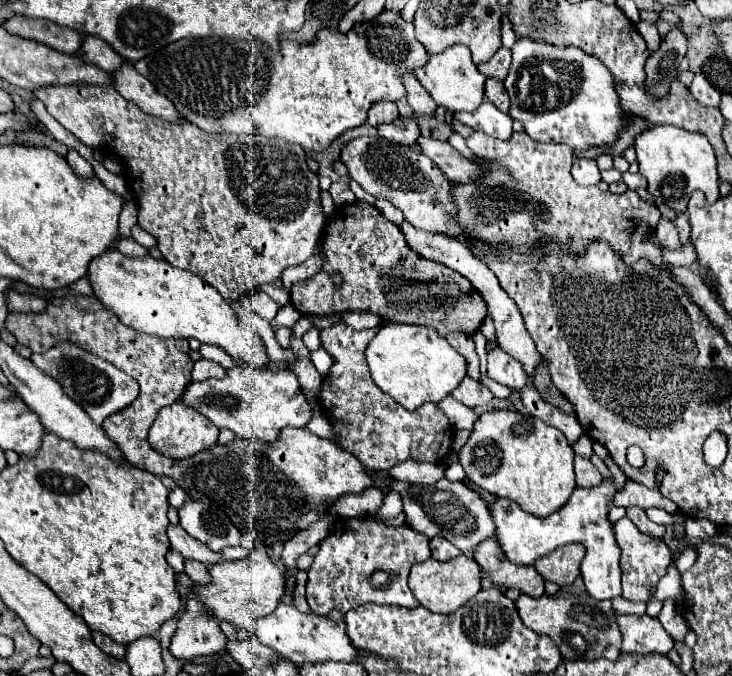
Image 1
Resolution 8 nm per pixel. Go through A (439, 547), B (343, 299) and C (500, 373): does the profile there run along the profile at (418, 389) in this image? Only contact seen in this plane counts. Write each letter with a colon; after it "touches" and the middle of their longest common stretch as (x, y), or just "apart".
A: apart
B: touches (419, 324)
C: apart

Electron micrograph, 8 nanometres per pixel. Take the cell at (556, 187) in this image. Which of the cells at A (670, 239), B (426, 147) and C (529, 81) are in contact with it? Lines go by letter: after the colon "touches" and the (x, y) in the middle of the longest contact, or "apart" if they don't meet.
A: touches (656, 224)
B: touches (472, 181)
C: touches (548, 142)

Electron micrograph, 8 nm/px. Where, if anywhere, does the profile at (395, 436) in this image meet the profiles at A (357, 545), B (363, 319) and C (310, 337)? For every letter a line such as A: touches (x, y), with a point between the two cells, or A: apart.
A: apart
B: touches (358, 330)
C: touches (319, 339)

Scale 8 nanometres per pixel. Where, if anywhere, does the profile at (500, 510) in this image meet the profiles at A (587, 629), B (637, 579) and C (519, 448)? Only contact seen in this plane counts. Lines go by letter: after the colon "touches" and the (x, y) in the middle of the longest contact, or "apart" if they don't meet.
A: touches (597, 598)
B: touches (619, 559)
C: touches (534, 514)

